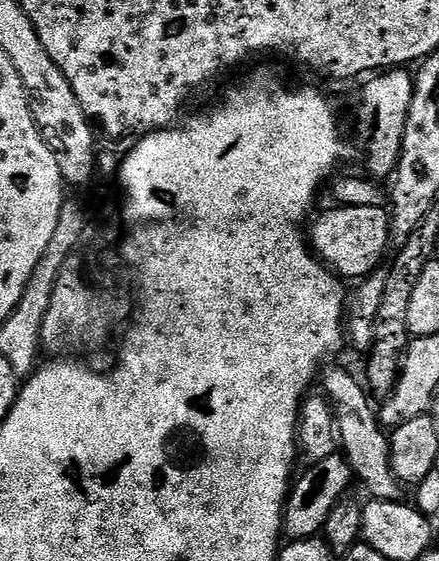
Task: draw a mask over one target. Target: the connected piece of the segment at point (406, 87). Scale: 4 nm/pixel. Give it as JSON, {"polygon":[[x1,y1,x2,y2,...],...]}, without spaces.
{"polygon":[[392,68,372,77,359,98,359,138,367,149,366,173,379,180,386,179,386,174,394,175,399,169,405,124,415,92,412,75,407,72,403,68]]}

